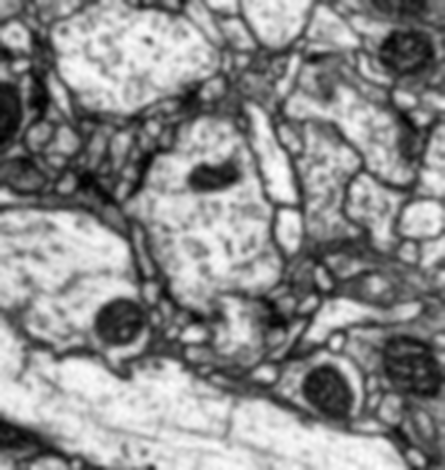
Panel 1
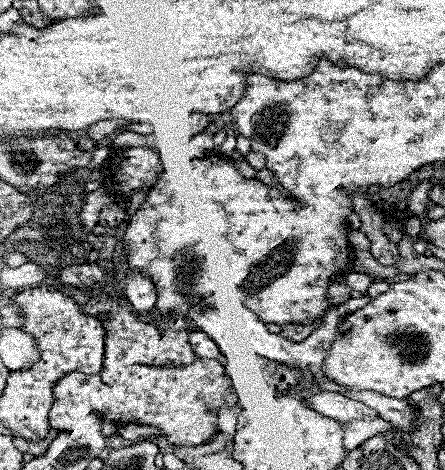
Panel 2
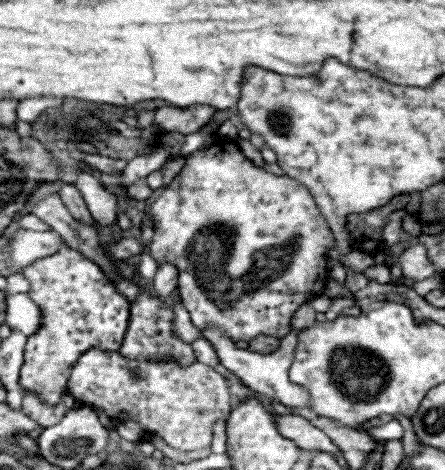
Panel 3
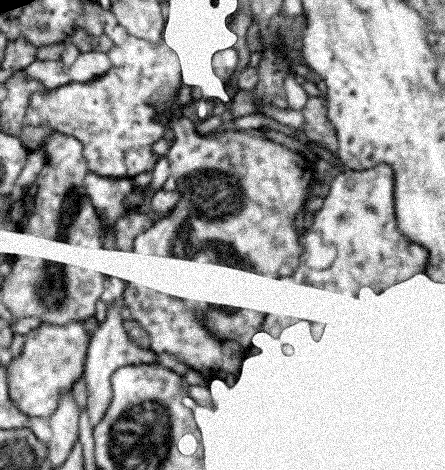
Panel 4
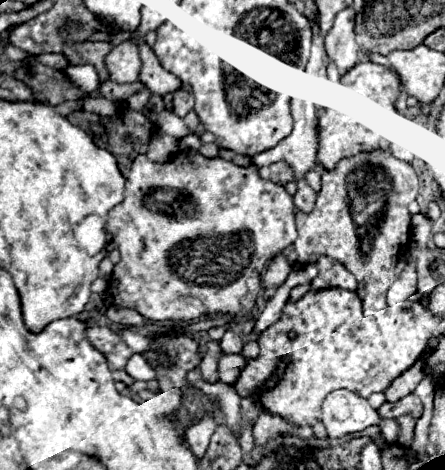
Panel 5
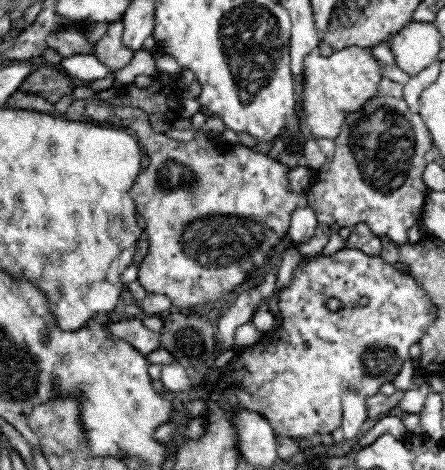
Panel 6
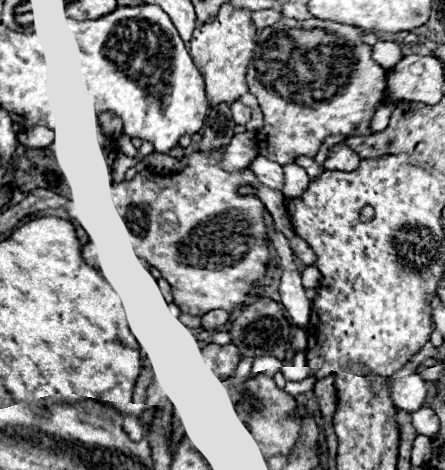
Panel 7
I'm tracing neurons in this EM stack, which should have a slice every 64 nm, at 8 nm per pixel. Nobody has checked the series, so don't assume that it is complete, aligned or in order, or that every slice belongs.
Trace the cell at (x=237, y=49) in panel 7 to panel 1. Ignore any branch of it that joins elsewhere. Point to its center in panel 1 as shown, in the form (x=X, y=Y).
(x=277, y=1)

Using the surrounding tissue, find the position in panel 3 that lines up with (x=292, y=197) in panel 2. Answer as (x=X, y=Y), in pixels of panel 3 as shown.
(x=301, y=193)

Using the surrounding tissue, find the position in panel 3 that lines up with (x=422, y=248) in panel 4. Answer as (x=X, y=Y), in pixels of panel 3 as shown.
(x=328, y=57)

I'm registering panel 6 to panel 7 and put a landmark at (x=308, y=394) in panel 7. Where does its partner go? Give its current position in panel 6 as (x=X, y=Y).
(x=169, y=404)

